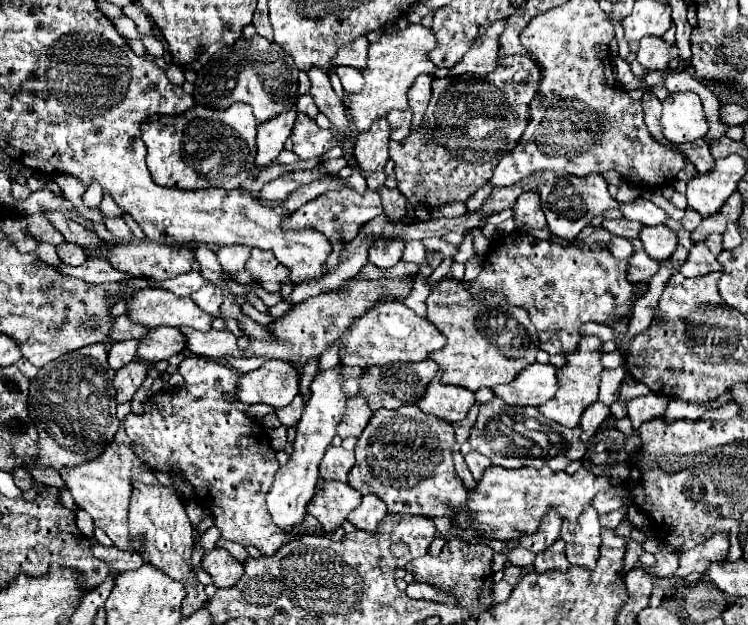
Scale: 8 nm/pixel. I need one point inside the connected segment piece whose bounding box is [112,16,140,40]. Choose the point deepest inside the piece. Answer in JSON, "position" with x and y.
{"position":[124,25]}

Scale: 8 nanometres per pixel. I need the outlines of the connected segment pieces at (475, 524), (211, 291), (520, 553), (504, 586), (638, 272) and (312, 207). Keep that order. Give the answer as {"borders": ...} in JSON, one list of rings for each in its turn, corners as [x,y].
{"borders":[[[[488,466],[482,478],[476,480],[476,488],[468,490],[466,510],[456,512],[450,518],[454,528],[476,528],[484,532],[484,538],[510,542],[518,540],[522,534],[532,534],[532,530],[536,530],[540,524],[540,518],[550,508],[556,508],[562,518],[566,518],[570,524],[576,524],[584,504],[590,504],[596,492],[606,488],[610,488],[610,480],[604,476],[594,476],[586,468],[580,468],[574,474],[566,474],[564,470],[554,472],[548,466],[542,466],[540,470],[532,466],[522,466],[518,470]]],[[[206,286],[206,288],[200,288],[198,292],[194,292],[190,296],[204,312],[208,312],[210,316],[218,318],[220,316],[220,304],[222,304],[222,292],[220,288],[216,286]]],[[[522,546],[510,548],[506,556],[508,556],[508,560],[510,560],[512,564],[516,564],[516,566],[520,566],[520,568],[526,568],[526,570],[532,568],[532,558],[534,558],[534,554],[532,554],[530,550],[522,548]]],[[[504,580],[496,582],[496,586],[494,586],[494,602],[504,602],[510,596],[510,592],[512,592],[512,584],[508,584]]],[[[634,250],[632,258],[628,260],[628,266],[630,266],[628,280],[632,280],[632,282],[640,282],[640,280],[648,282],[654,276],[654,272],[658,270],[658,262],[648,258],[644,250]]],[[[343,187],[329,191],[320,198],[304,204],[302,208],[298,208],[298,212],[294,212],[292,218],[288,218],[286,226],[288,228],[314,228],[314,230],[320,230],[324,236],[328,236],[332,242],[332,248],[334,248],[334,254],[330,254],[330,258],[326,262],[326,268],[330,270],[330,266],[338,264],[338,254],[342,252],[344,244],[348,244],[352,238],[356,238],[362,224],[376,218],[378,214],[382,214],[382,202],[378,192],[366,190],[364,194],[358,194],[356,190]]]]}

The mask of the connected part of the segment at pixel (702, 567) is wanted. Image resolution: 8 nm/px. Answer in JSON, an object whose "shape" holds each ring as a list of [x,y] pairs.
{"shape":[[[726,530],[724,532],[716,532],[704,544],[680,554],[680,568],[678,568],[676,576],[686,576],[690,572],[704,574],[710,568],[710,564],[726,562],[728,550],[730,550],[728,532]]]}

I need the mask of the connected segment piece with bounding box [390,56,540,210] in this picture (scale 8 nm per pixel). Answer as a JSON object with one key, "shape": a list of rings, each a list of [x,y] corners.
{"shape":[[[504,56],[498,60],[498,66],[492,74],[486,74],[484,78],[472,78],[472,76],[464,76],[464,78],[436,78],[432,82],[432,98],[428,104],[428,110],[422,118],[422,126],[420,130],[410,130],[410,134],[400,140],[400,142],[390,142],[390,160],[394,160],[394,174],[398,180],[398,190],[402,192],[402,196],[412,204],[424,204],[428,210],[438,210],[444,204],[450,202],[466,202],[476,190],[480,190],[488,178],[492,178],[492,166],[496,166],[496,162],[502,158],[502,154],[510,152],[512,146],[516,146],[516,142],[520,140],[520,134],[524,132],[526,124],[530,122],[530,102],[534,100],[534,96],[538,94],[538,86],[540,86],[540,70],[538,66],[528,58],[528,56]]]}

